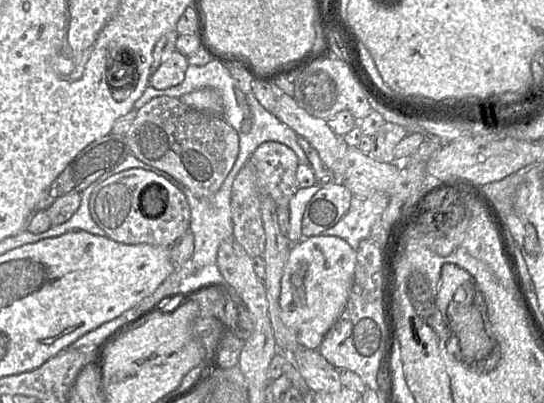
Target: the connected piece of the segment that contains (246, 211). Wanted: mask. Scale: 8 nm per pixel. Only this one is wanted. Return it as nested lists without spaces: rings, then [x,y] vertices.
[[[267,141],[258,146],[237,174],[231,192],[233,236],[251,258],[263,256],[266,246],[266,235],[261,217],[262,197],[270,195],[277,207],[288,207],[298,189],[296,180],[298,166],[298,157],[293,150],[279,142]]]

